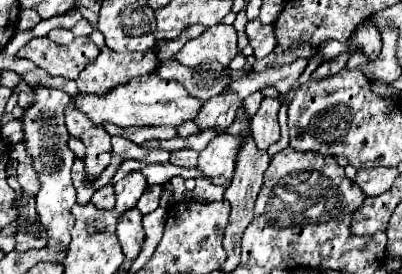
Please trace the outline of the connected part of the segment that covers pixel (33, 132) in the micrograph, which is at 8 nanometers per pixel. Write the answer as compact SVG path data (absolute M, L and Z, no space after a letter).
M44 86L34 88L34 96L36 96L34 106L24 112L22 124L24 124L24 146L28 148L28 152L36 162L36 172L40 174L42 182L42 188L36 196L36 208L40 214L40 222L48 232L48 248L60 246L60 242L68 246L70 230L74 226L70 208L76 204L76 190L70 178L74 152L66 144L68 132L64 130L64 106L70 102L70 96L62 90L44 88Z

